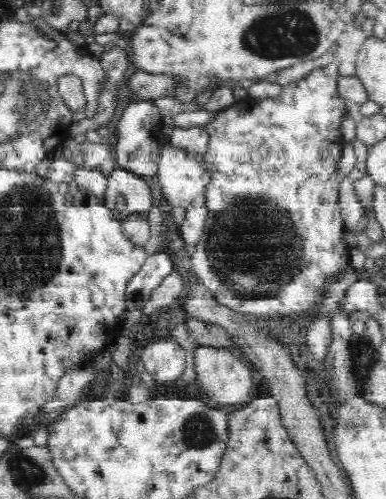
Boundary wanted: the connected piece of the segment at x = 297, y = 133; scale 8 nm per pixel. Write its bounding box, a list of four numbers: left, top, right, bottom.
[190,62,351,320]

